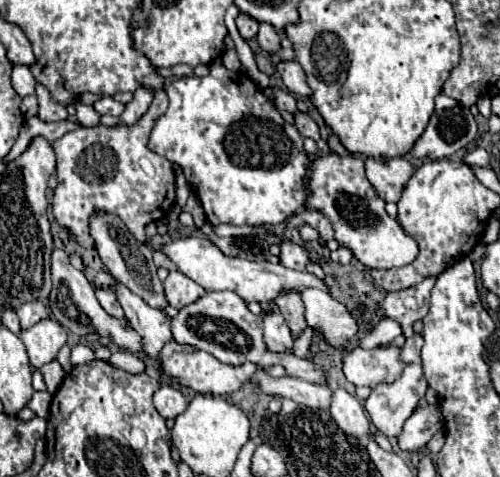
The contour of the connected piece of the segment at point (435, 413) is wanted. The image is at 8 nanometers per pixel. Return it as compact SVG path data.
M439 405L417 407L413 415L405 421L403 433L399 435L399 447L413 453L425 447L439 429L443 429L443 415Z

